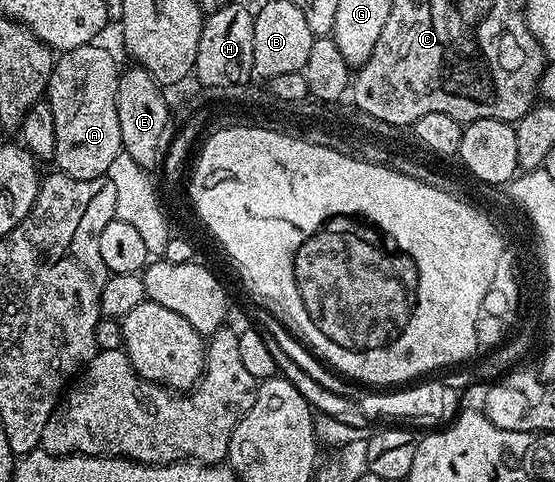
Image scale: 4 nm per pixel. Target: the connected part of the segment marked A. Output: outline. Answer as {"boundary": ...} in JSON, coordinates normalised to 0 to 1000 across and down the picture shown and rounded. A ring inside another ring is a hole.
{"boundary":[[[166,87],[108,110],[81,193],[101,255],[97,346],[141,376],[191,363],[204,332],[222,315],[209,224],[218,145],[205,116],[189,98],[175,93]]]}

